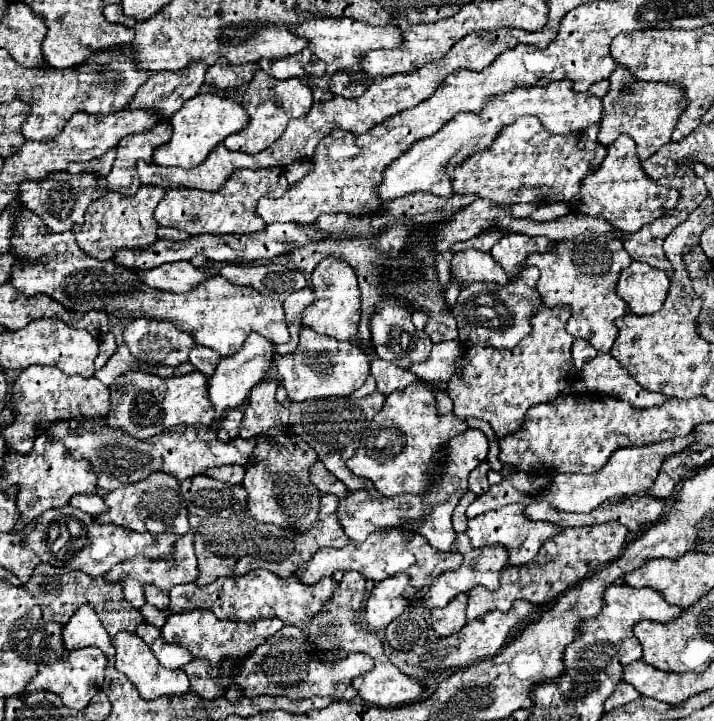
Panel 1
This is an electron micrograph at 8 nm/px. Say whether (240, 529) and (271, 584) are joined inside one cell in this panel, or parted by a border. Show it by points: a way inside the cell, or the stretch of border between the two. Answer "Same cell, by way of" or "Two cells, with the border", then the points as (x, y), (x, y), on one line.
Two cells, with the border (195, 583), (198, 586), (207, 586), (218, 578), (244, 576), (244, 574), (257, 569), (268, 570), (268, 572), (276, 574), (280, 578), (295, 576)

